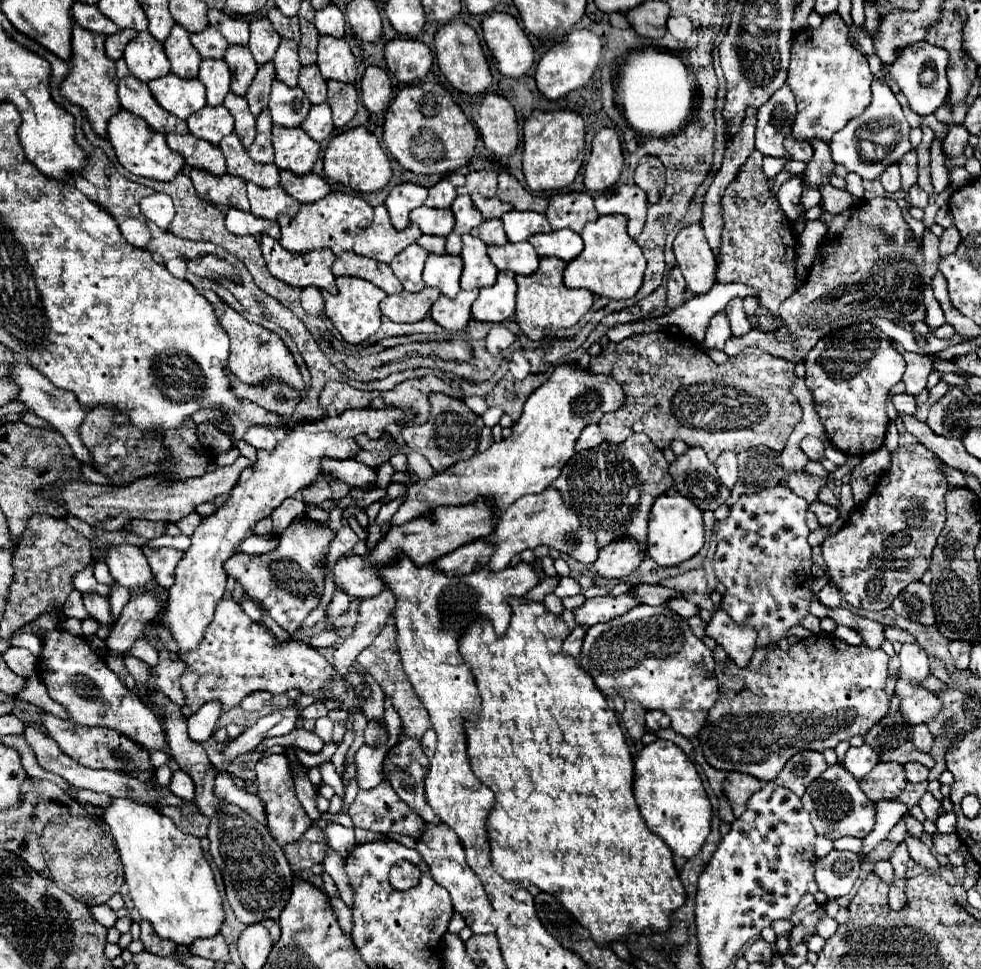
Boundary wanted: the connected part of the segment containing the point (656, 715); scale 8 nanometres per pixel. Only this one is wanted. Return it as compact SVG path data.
M648 711L646 713L646 727L654 733L660 729L666 729L666 727L670 727L670 717L662 711Z

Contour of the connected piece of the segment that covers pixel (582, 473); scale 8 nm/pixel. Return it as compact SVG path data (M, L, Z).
M630 435L620 445L600 443L594 449L576 453L550 487L560 491L562 501L578 515L580 525L594 531L598 549L632 537L644 551L648 513L656 497L672 487L672 477L662 451L646 435Z

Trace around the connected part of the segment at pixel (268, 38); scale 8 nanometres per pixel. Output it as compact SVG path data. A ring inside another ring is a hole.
M266 17L250 23L250 43L248 43L248 47L250 47L252 57L258 65L266 65L268 61L272 61L278 45L280 45L280 35L274 31L272 23Z

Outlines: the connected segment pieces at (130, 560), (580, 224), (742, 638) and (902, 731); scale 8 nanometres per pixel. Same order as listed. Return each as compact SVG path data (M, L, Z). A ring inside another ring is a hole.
M136 545L110 547L106 563L108 567L112 567L114 581L118 585L124 585L128 591L136 591L138 587L144 587L154 579L142 549Z
M572 191L572 193L560 193L550 199L550 205L546 209L546 217L552 225L552 229L572 229L576 233L582 233L584 225L588 221L596 221L598 213L594 209L594 199L584 191Z
M716 609L712 619L706 623L706 635L720 643L730 659L740 667L744 667L754 653L756 631L736 625L722 609Z
M896 713L884 717L866 733L866 743L874 749L880 761L896 761L906 765L910 761L920 761L926 767L934 767L928 753L920 753L912 745L912 727Z

